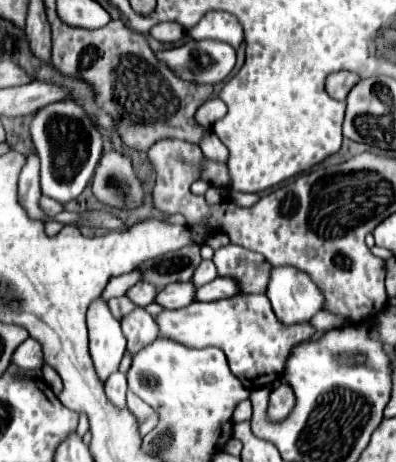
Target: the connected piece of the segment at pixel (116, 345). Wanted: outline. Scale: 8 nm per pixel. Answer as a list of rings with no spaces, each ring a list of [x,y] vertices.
[[[103,298],[91,302],[87,310],[89,328],[89,352],[99,378],[105,382],[111,372],[119,368],[125,352],[125,336],[119,320],[111,314],[109,304]]]

